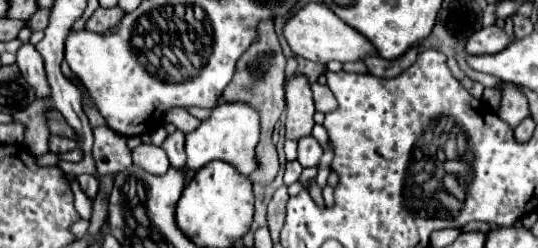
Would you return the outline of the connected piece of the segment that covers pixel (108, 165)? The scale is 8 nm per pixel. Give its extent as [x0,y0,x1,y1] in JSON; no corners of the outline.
[92,126,131,175]

